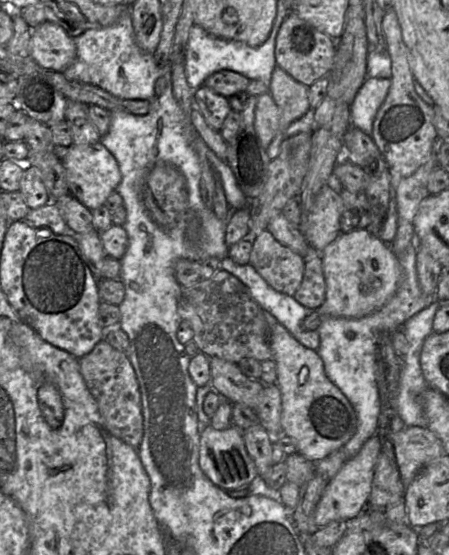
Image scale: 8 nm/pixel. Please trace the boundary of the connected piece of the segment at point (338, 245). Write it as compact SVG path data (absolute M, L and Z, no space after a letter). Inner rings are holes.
M367 229L341 233L321 252L326 284L324 303L303 321L303 329L317 330L328 317L358 319L383 307L396 293L401 281L401 267L389 244Z

